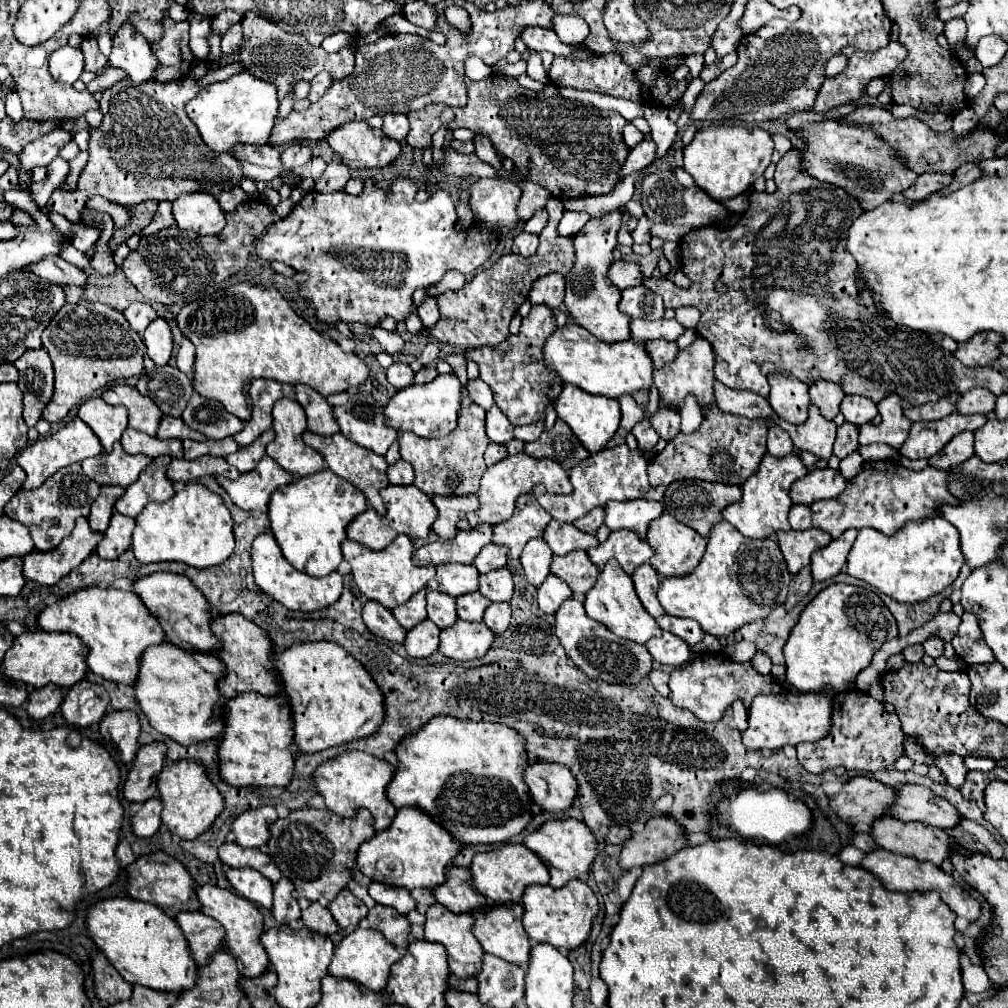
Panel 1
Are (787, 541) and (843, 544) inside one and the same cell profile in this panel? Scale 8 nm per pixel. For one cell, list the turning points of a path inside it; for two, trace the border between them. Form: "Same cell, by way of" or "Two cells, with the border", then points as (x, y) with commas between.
Two cells, with the border (810, 565), (812, 554), (816, 550), (820, 550), (820, 548), (825, 548), (826, 546), (828, 546), (828, 544), (833, 539)

